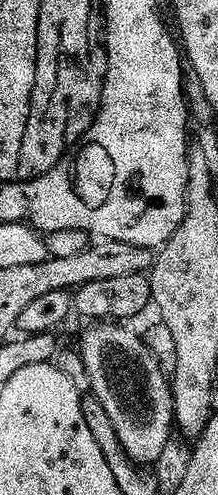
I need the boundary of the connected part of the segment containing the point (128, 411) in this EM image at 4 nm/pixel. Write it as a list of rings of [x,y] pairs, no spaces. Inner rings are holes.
[[[92,323],[87,328],[78,353],[90,375],[91,396],[106,407],[106,415],[110,415],[129,459],[141,467],[152,467],[167,451],[172,433],[174,437],[176,416],[169,374],[160,370],[161,362],[151,348],[123,324]]]

